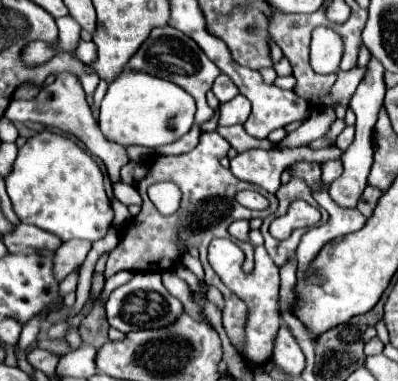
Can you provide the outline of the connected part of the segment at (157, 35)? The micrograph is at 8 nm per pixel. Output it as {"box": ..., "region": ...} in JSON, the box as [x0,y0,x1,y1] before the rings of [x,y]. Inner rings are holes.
{"box":[126,27,220,125],"region":[[[156,27],[156,29],[152,29],[148,39],[132,55],[132,59],[126,67],[134,69],[134,71],[144,71],[144,73],[150,73],[150,75],[158,75],[160,79],[168,79],[168,81],[180,85],[184,91],[188,91],[196,101],[195,122],[198,125],[212,117],[212,109],[206,103],[206,93],[210,91],[214,79],[220,75],[220,69],[182,31],[178,31],[174,27]]]}

